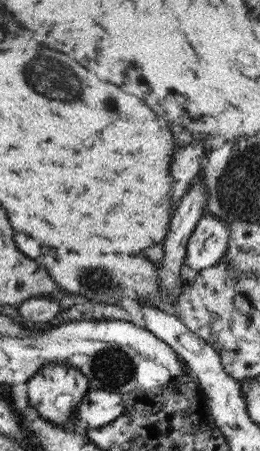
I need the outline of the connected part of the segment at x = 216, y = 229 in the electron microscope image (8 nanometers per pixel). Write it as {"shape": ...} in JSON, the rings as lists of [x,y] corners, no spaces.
{"shape":[[[203,214],[185,246],[185,263],[196,271],[216,265],[228,244],[228,227],[220,218]]]}

